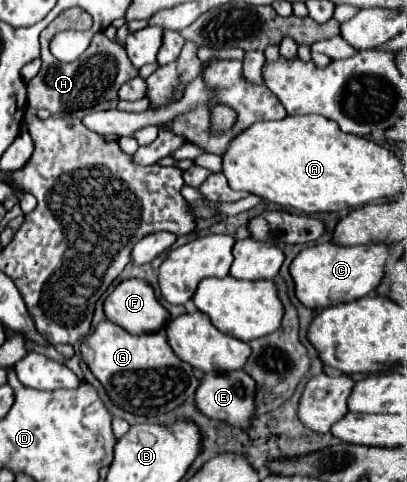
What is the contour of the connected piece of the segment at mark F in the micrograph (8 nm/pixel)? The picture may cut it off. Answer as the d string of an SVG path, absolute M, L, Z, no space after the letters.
M125 279L105 299L105 317L127 333L141 335L163 329L167 309L157 301L149 283Z

